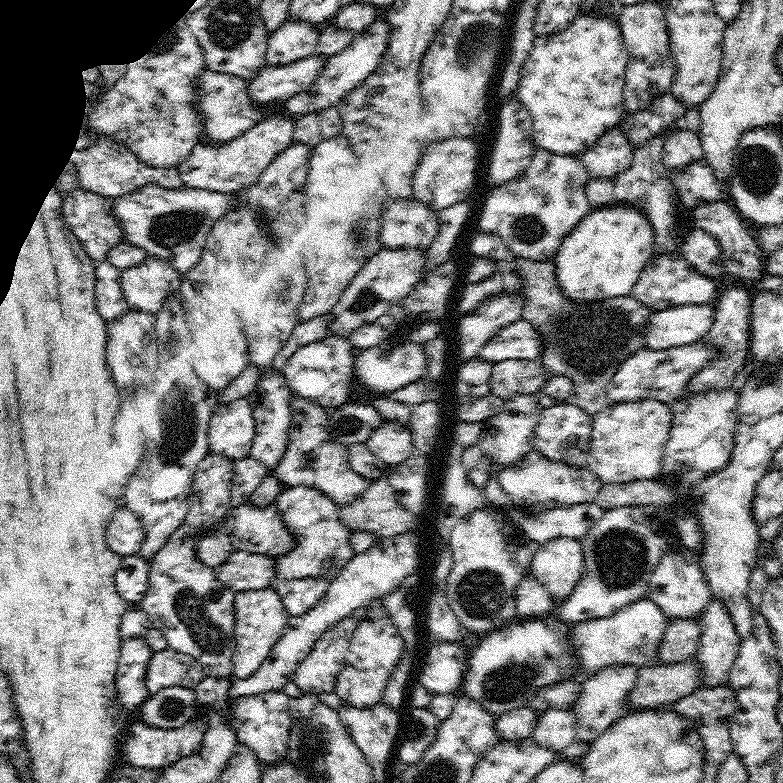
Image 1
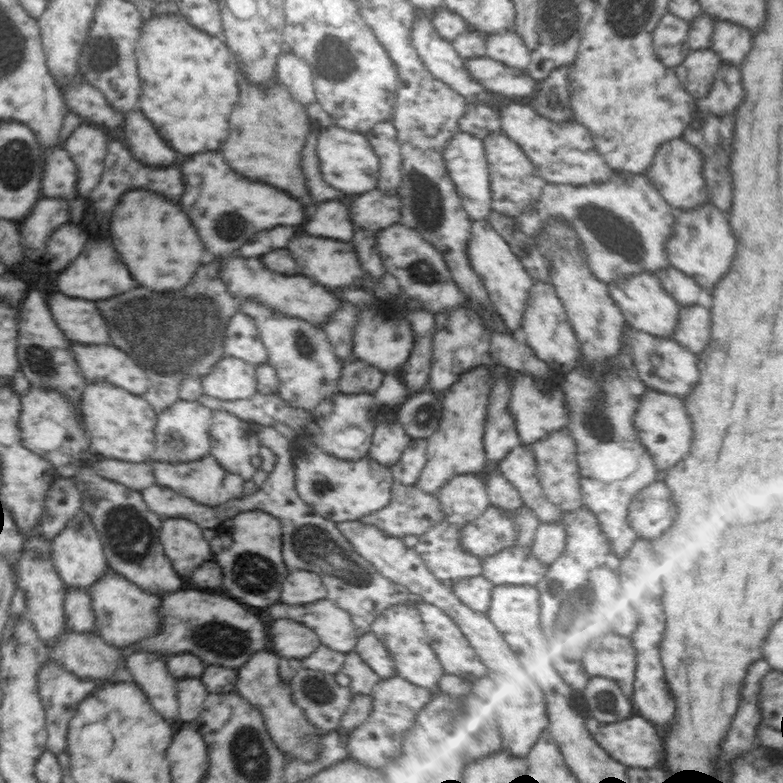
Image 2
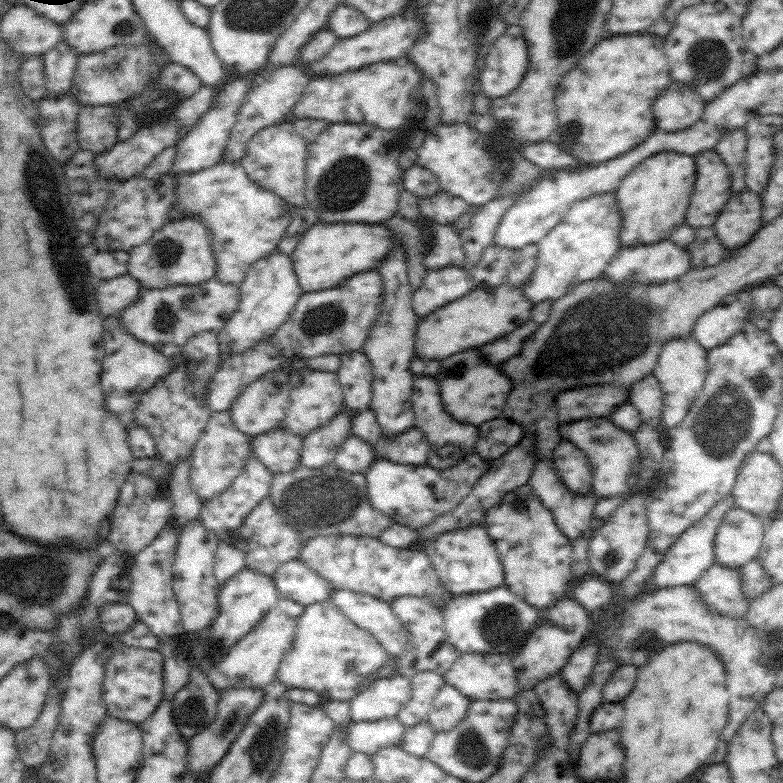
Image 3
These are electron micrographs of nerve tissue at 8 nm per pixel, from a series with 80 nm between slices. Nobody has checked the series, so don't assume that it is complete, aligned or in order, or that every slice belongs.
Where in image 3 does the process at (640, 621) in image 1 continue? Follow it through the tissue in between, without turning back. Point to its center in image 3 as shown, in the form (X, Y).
(721, 588)

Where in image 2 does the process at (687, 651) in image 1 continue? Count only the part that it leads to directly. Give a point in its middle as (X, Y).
(78, 614)

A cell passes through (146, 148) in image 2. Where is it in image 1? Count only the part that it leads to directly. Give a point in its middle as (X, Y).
(611, 155)

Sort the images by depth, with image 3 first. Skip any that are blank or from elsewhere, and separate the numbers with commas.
3, 2, 1

